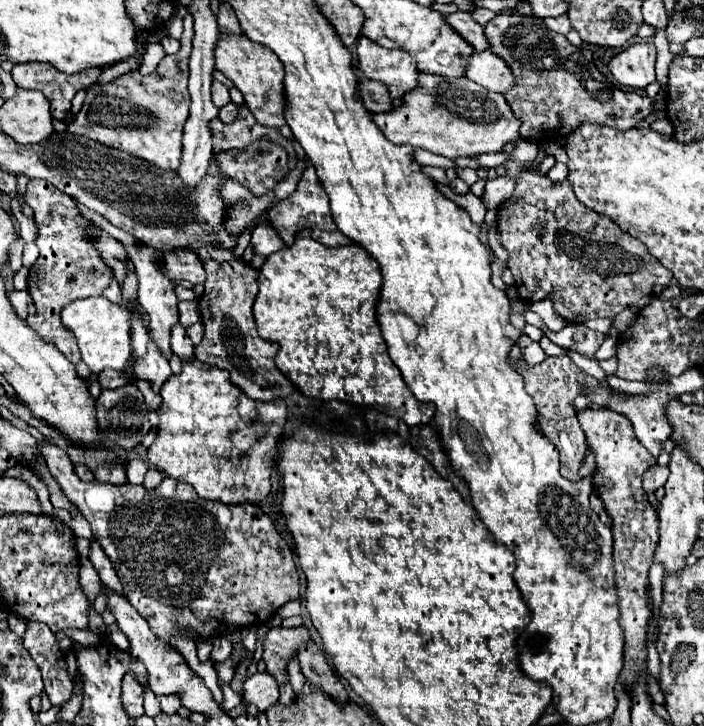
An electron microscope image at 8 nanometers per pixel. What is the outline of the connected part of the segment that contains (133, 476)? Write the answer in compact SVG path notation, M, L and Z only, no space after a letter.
M138 459L128 461L128 463L126 463L126 475L128 475L128 483L132 483L132 485L140 485L140 483L144 481L146 471L148 471L148 465L146 465L144 461L138 461Z

